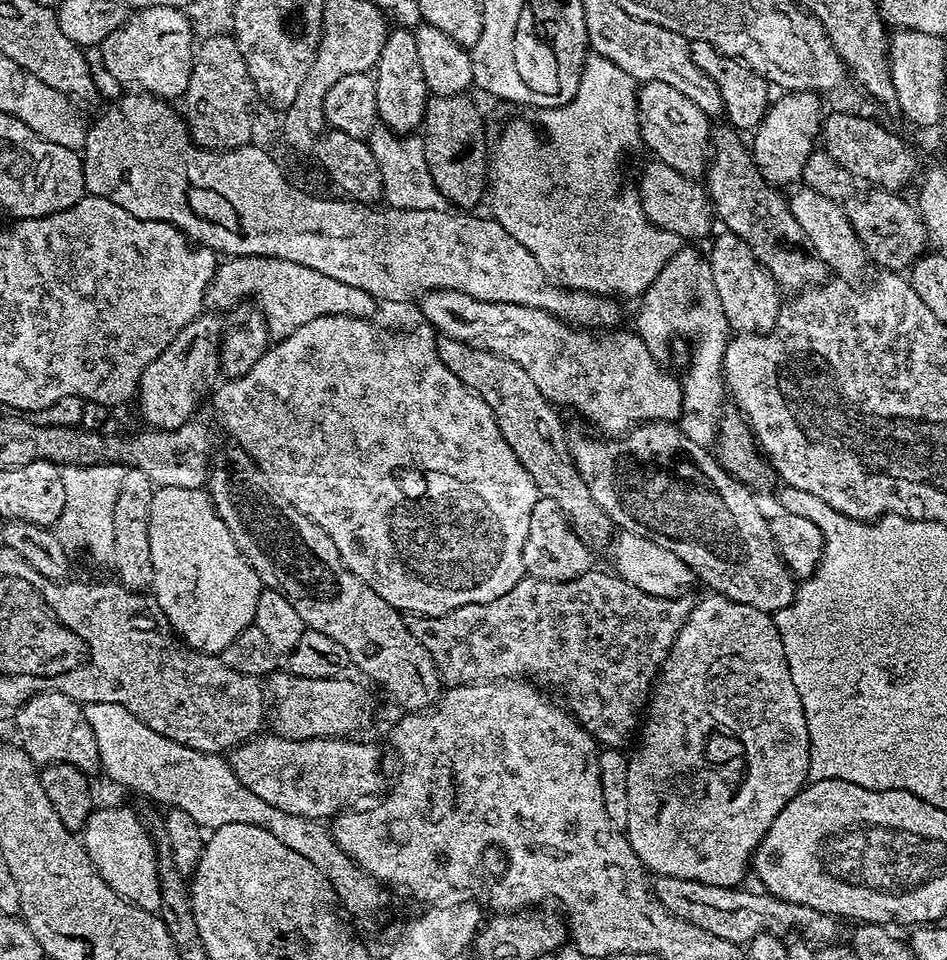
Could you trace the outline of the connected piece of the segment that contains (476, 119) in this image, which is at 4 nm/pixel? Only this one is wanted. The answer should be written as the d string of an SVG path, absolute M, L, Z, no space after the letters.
M471 95L438 96L428 101L427 112L422 123L424 157L432 177L436 179L436 187L444 195L445 201L452 200L457 209L472 210L480 199L485 199L490 188L490 156L488 160L488 128L484 125L484 116L480 108L471 100Z

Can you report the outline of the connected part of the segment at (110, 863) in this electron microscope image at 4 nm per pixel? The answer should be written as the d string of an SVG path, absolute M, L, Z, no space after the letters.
M97 807L82 829L82 843L104 880L122 898L142 910L156 912L160 906L160 884L156 848L141 817L128 808Z

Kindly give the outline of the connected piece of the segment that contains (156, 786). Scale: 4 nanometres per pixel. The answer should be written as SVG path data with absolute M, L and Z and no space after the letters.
M87 704L83 709L84 718L94 730L99 744L101 767L112 781L143 792L163 806L186 811L204 830L232 824L256 825L270 830L286 846L318 866L318 870L332 883L341 907L346 910L369 892L371 881L364 877L360 866L339 847L333 833L329 829L327 831L321 821L286 814L268 804L242 784L221 755L196 751L158 734L121 704Z

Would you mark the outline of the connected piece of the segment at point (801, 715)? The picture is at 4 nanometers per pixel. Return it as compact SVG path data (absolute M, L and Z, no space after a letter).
M712 594L709 600L702 601L693 612L691 609L684 627L680 629L676 643L672 645L672 650L668 653L663 671L659 673L654 695L646 708L648 725L644 728L644 745L640 748L640 769L637 772L635 769L634 772L631 813L628 815L626 829L634 854L638 856L649 873L656 876L677 876L687 880L697 880L703 884L723 888L743 885L744 875L750 872L750 865L780 812L799 795L801 788L805 787L809 779L808 767L812 764L812 743L814 743L814 737L810 731L810 717L802 704L789 653L784 653L784 640L780 637L780 632L772 620L775 619L769 613L763 612L761 608L734 602L728 596Z

